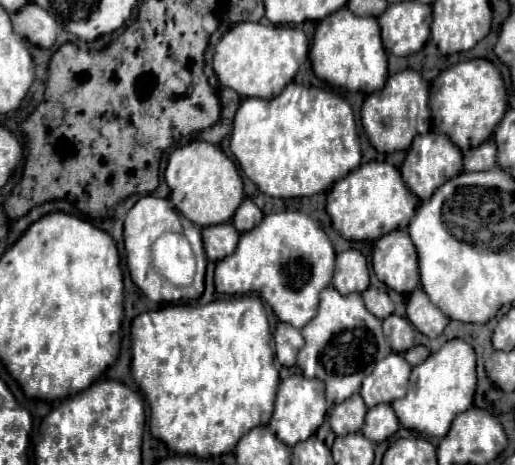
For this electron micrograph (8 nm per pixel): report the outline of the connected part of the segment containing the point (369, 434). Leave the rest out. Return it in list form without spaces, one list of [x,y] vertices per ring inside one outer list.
[[[378,404],[378,408],[370,408],[366,414],[366,422],[362,426],[362,434],[372,442],[384,442],[400,428],[398,418],[390,404]]]

